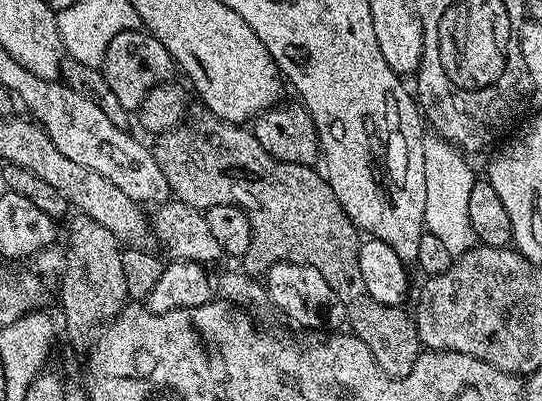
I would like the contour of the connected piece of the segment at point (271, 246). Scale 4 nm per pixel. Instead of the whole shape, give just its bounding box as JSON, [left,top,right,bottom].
[151,111,422,377]

